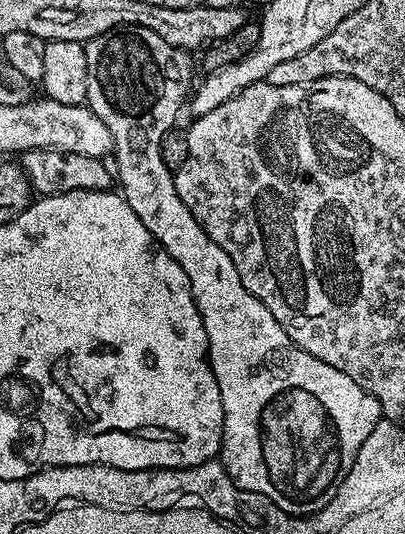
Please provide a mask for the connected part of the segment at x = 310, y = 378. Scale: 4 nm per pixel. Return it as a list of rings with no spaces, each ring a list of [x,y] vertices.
[[[125,26],[110,30],[93,40],[89,40],[85,45],[87,48],[85,64],[89,68],[86,105],[90,106],[95,115],[101,119],[105,128],[109,128],[109,136],[113,136],[113,144],[115,145],[113,155],[117,162],[118,189],[129,204],[129,208],[133,208],[133,212],[137,212],[137,220],[141,220],[141,224],[145,224],[145,228],[149,228],[149,232],[159,243],[161,249],[169,256],[173,256],[173,260],[177,260],[177,264],[181,264],[181,268],[185,268],[185,276],[189,276],[189,288],[193,292],[197,312],[205,324],[207,357],[211,360],[211,367],[215,373],[223,405],[221,461],[227,474],[240,490],[248,494],[258,494],[259,497],[267,499],[268,502],[277,504],[277,508],[281,508],[287,514],[306,516],[323,510],[325,504],[329,504],[333,500],[336,485],[342,482],[343,475],[349,472],[349,468],[353,466],[353,460],[357,460],[357,452],[361,452],[361,444],[365,444],[369,432],[373,432],[373,428],[377,428],[377,424],[383,418],[381,404],[368,390],[363,390],[361,384],[357,384],[357,380],[345,376],[345,372],[333,368],[333,364],[325,364],[325,360],[317,360],[317,356],[305,352],[288,336],[285,328],[281,328],[281,324],[277,324],[273,312],[269,312],[269,308],[265,308],[265,304],[261,304],[261,300],[257,300],[257,296],[253,296],[253,292],[249,292],[249,288],[245,288],[245,284],[241,284],[241,276],[237,276],[237,268],[234,266],[229,252],[225,252],[225,248],[221,248],[221,244],[217,244],[217,240],[213,240],[213,236],[209,236],[209,232],[205,232],[205,228],[201,228],[201,224],[197,224],[193,212],[189,212],[189,208],[185,208],[181,196],[177,196],[174,173],[167,167],[165,160],[161,160],[161,136],[165,136],[165,132],[169,132],[176,125],[175,117],[181,114],[181,107],[192,93],[192,55],[173,44],[165,44],[165,40],[161,40],[161,36],[149,32],[149,28],[141,28],[140,26]]]

